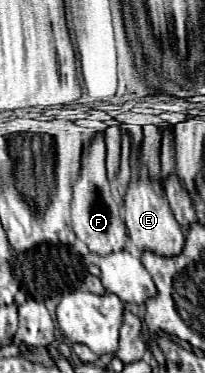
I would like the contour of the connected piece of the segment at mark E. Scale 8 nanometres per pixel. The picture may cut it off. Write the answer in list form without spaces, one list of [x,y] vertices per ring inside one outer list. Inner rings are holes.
[[[133,183],[127,189],[127,195],[125,195],[125,225],[127,225],[131,241],[143,251],[153,251],[157,255],[175,257],[175,255],[181,253],[181,249],[185,245],[183,231],[181,231],[179,223],[175,221],[171,209],[169,209],[169,203],[153,191],[151,183]]]

